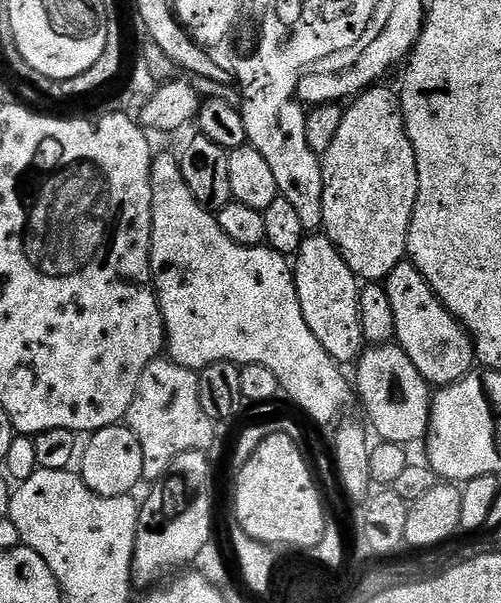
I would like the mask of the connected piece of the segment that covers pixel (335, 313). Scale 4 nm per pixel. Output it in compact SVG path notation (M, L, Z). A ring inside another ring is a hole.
M324 235L306 236L292 267L299 307L303 307L303 319L307 319L307 327L315 331L315 339L323 343L327 355L337 362L356 362L366 344L359 323L359 278L351 271L351 267L347 267L343 255L334 247L330 237Z

